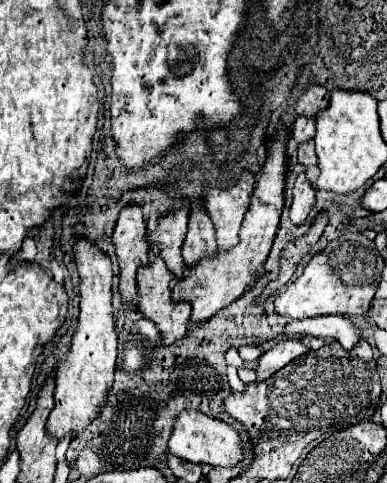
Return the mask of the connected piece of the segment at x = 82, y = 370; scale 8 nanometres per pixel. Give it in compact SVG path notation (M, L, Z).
M79 239L73 249L81 277L81 315L71 341L71 351L65 357L65 361L61 361L55 379L55 407L47 421L47 433L57 441L61 441L67 435L81 435L85 427L101 413L107 401L107 393L113 385L117 361L117 335L113 329L111 307L111 261L87 239Z

